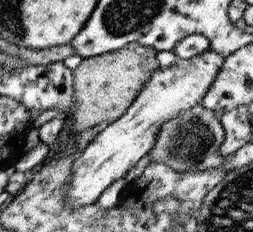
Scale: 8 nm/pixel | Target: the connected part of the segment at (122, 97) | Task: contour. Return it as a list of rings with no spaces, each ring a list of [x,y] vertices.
[[[129,43],[119,50],[99,56],[80,59],[73,70],[73,135],[98,124],[111,124],[121,118],[149,80],[152,72],[161,67],[156,59],[157,50],[139,43]]]

